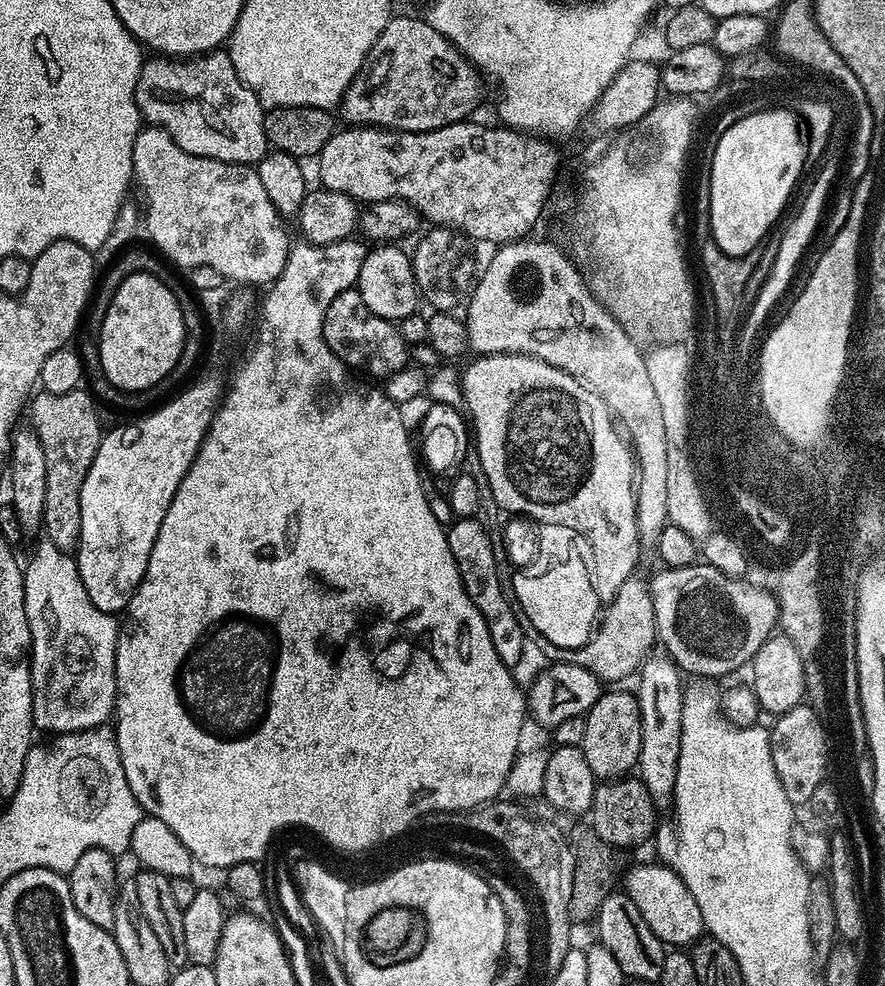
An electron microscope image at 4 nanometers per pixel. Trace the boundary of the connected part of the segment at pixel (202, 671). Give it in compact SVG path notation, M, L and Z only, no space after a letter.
M224 612L224 616L216 616L200 628L200 636L189 642L188 652L176 663L176 704L204 736L212 736L220 744L244 744L244 740L260 736L264 724L268 724L280 656L284 656L284 636L280 636L280 627L271 618L256 616L256 612Z

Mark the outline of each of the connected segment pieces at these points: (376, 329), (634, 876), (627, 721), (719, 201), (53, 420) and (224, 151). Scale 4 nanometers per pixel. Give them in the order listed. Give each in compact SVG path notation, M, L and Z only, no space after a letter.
M355 287L338 294L334 302L326 306L324 337L326 346L330 346L330 350L343 364L365 377L387 378L396 372L401 372L409 363L410 345L402 338L399 327L393 321L380 318L373 311L368 310L362 295Z
M663 862L655 863L640 864L637 868L630 869L622 888L630 898L630 902L638 906L638 914L646 918L646 926L654 930L660 941L666 946L680 950L695 944L705 935L702 910L698 910L698 902L694 902L694 894L686 890L686 882L682 882L679 874Z
M601 691L598 702L584 716L586 738L583 742L584 757L597 781L618 780L629 775L638 762L642 750L642 714L635 695L628 692Z
M781 106L768 108L765 112L752 110L748 113L752 120L737 122L736 128L722 137L714 156L710 160L709 218L712 226L711 239L727 256L744 256L750 250L761 247L772 231L772 223L780 216L780 211L790 204L788 184L793 184L796 168L800 167L800 144L796 144L796 124Z
M84 390L66 394L41 391L39 395L30 404L30 424L42 442L42 454L46 454L46 506L42 530L54 546L63 552L72 552L80 543L82 530L82 482L86 482L90 462L94 462L102 427L96 417L96 404Z
M227 51L185 60L145 59L136 87L136 105L149 125L166 130L182 150L195 156L255 166L270 151L264 129L266 109L240 81Z

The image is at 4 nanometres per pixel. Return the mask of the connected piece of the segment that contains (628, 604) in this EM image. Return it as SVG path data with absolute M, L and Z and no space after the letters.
M633 578L626 581L622 590L618 590L614 602L603 609L602 619L592 637L580 648L569 651L566 660L569 664L577 664L590 670L602 682L624 680L649 659L653 651L652 643L655 645L657 640L649 581Z

